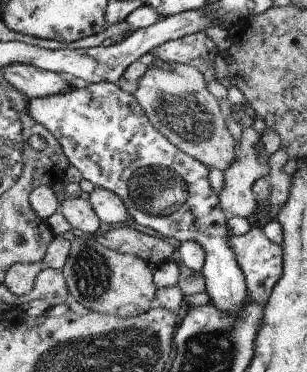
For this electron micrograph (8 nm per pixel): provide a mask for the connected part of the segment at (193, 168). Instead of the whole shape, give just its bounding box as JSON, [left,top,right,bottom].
[26,82,248,314]

